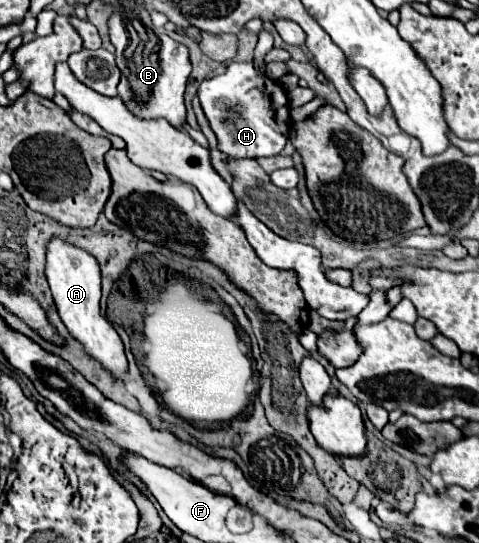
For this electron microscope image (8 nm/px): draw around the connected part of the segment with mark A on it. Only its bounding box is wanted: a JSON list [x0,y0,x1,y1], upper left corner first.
[46,239,128,381]

